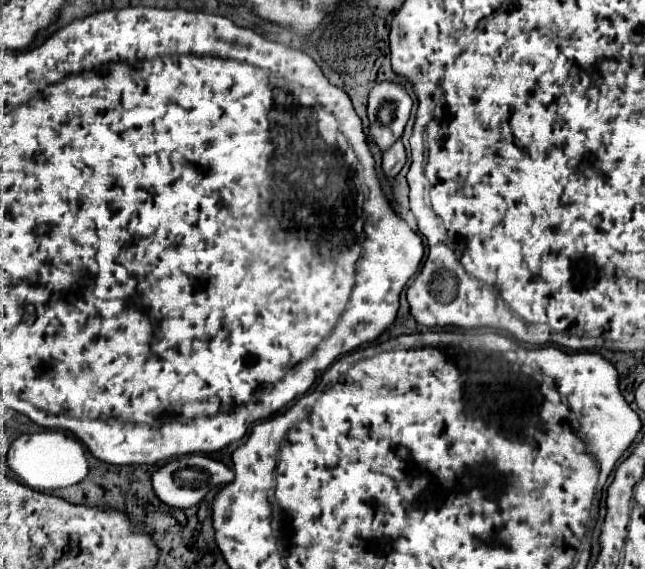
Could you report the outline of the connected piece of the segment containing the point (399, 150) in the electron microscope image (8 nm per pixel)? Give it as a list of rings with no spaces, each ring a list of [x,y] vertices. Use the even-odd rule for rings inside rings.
[[[399,139],[399,141],[395,141],[385,153],[383,153],[383,173],[387,175],[387,177],[395,177],[401,169],[403,169],[403,165],[405,165],[405,161],[407,161],[407,153],[405,153],[405,147],[403,147],[403,141]]]

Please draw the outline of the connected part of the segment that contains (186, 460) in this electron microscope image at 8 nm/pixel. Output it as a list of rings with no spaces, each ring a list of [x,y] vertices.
[[[189,455],[189,457],[177,457],[167,465],[159,467],[153,473],[153,491],[163,503],[185,509],[185,507],[197,505],[209,493],[209,489],[217,485],[225,485],[231,479],[233,479],[233,471],[227,469],[221,461],[215,461],[205,455]]]

